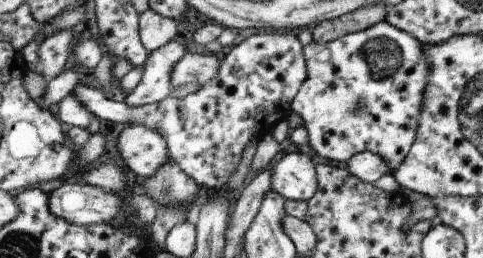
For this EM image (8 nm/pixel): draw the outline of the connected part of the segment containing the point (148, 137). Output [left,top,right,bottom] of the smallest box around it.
[114,124,172,180]

